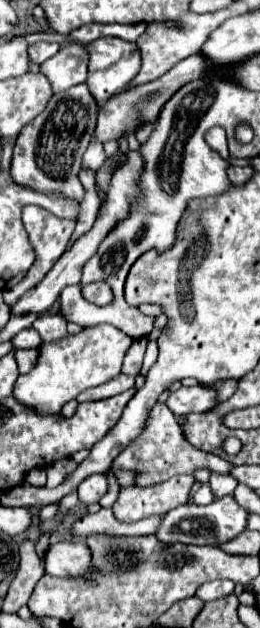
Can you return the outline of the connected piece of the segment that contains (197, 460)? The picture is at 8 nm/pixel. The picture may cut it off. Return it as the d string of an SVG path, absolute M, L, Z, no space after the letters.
M156 403L150 419L146 423L144 433L134 439L112 463L112 467L116 469L134 469L140 473L140 477L136 479L136 485L140 487L148 487L148 485L156 485L162 483L166 479L170 479L172 475L180 475L180 473L192 473L198 467L210 467L210 471L216 473L230 473L230 463L216 457L214 453L206 453L200 451L196 447L192 447L186 437L182 435L182 429L174 417L174 413L164 405L164 403Z

